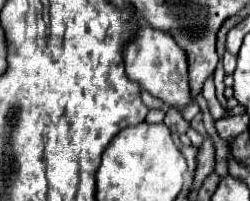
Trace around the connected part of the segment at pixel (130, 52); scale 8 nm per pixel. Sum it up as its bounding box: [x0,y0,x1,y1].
[124,19,192,109]

